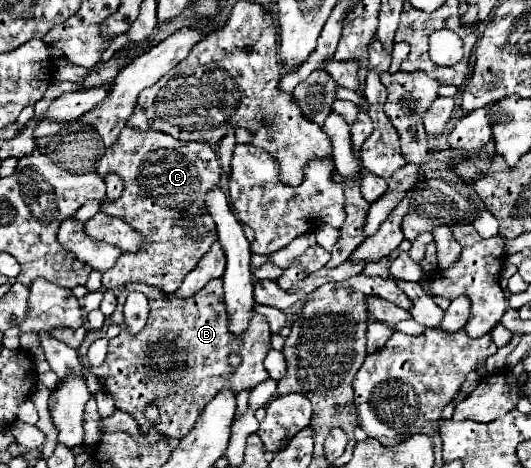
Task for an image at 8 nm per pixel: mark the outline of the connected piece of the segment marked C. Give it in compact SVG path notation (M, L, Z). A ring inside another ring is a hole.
M125 127L117 141L105 151L97 173L117 173L125 181L121 199L101 205L107 215L119 217L141 233L143 243L135 253L123 253L103 275L103 287L119 289L127 283L147 283L175 293L185 275L217 241L215 221L207 213L205 195L219 185L221 165L211 145L199 141L179 141L161 131L133 131Z

